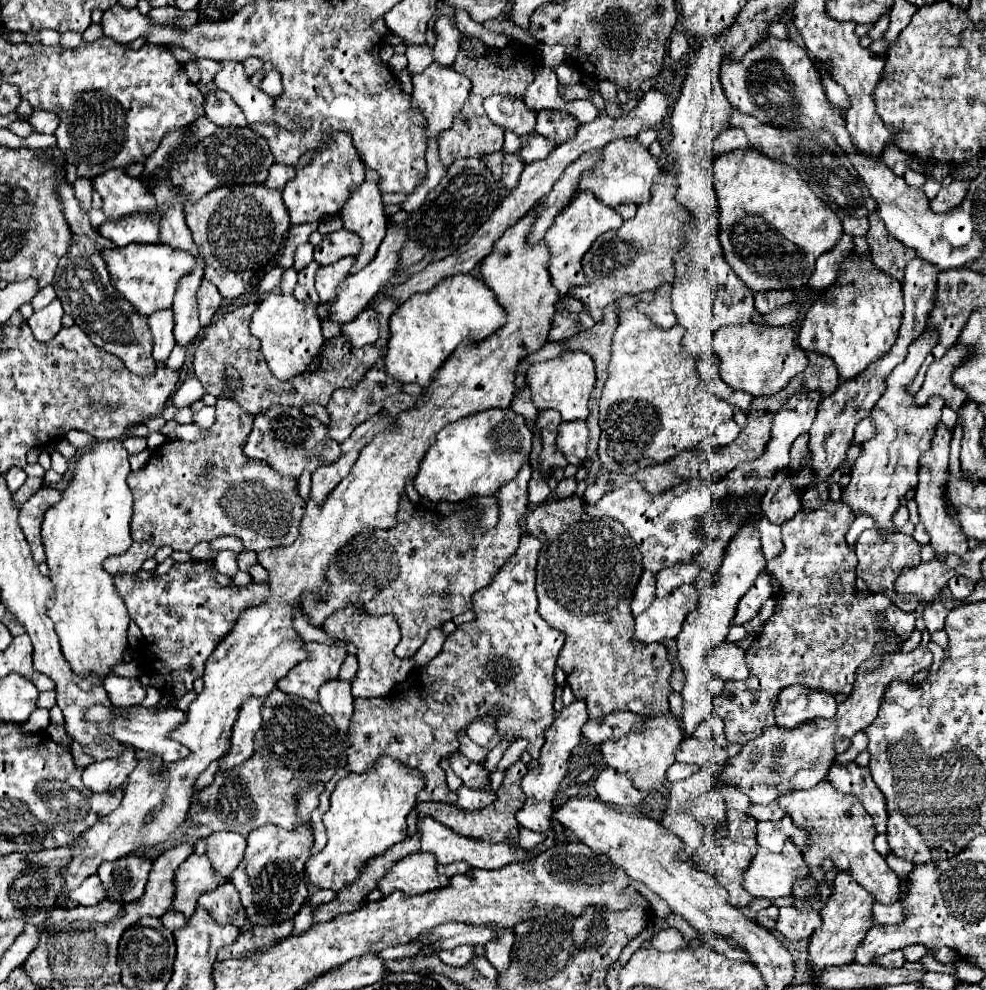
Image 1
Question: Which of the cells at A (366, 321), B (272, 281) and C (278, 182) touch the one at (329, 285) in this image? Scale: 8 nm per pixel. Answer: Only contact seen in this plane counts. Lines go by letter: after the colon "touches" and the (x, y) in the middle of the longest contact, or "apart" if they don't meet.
A: apart
B: apart
C: apart

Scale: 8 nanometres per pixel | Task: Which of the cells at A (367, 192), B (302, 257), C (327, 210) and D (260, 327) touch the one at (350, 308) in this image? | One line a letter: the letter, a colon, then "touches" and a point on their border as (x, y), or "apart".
A: touches (376, 251)
B: apart
C: apart
D: touches (317, 314)

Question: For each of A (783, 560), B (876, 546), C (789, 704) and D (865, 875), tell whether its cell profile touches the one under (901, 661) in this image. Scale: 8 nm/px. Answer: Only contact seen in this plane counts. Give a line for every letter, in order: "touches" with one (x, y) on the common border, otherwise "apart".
A: touches (863, 662)
B: apart
C: touches (808, 721)
D: touches (800, 789)

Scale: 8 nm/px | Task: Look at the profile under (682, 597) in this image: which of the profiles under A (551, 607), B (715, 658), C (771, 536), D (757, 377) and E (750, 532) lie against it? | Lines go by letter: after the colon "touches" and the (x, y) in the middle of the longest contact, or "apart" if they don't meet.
A: touches (639, 640)
B: apart
C: apart
D: apart
E: touches (690, 612)

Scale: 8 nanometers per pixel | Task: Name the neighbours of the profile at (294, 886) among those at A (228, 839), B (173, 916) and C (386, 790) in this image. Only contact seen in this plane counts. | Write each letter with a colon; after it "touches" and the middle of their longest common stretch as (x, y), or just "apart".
A: touches (240, 861)
B: apart
C: touches (305, 871)

